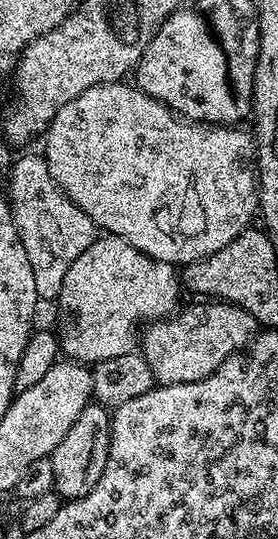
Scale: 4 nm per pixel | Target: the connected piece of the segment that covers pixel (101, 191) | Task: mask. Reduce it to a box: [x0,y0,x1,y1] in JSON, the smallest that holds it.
[46,82,259,263]

